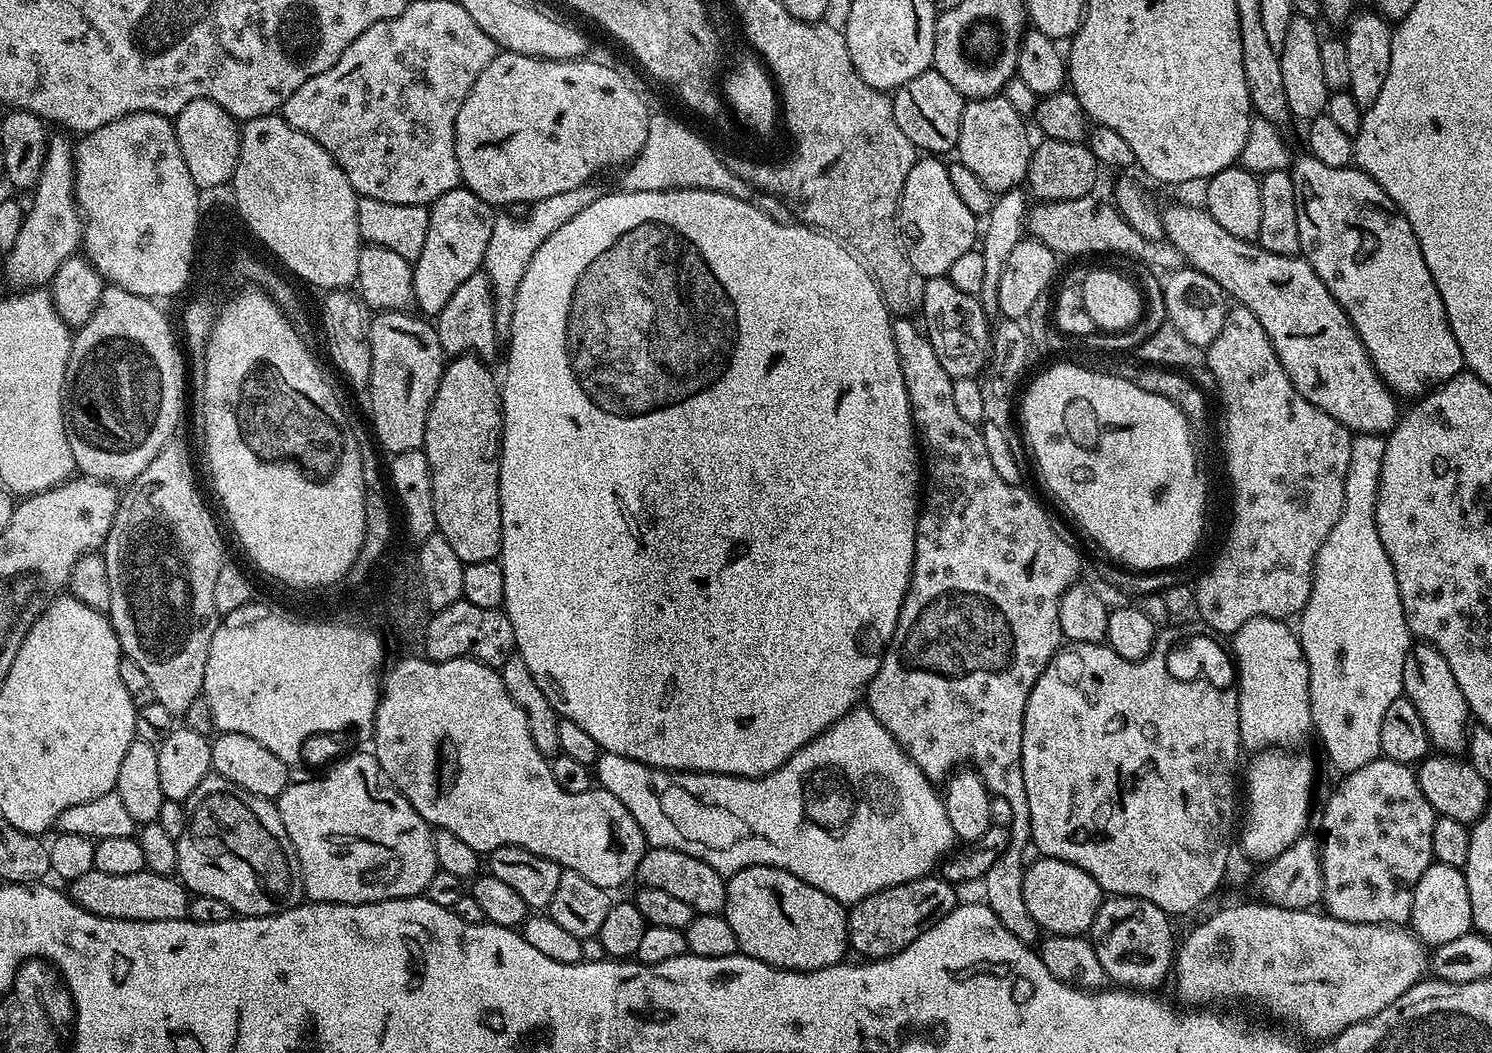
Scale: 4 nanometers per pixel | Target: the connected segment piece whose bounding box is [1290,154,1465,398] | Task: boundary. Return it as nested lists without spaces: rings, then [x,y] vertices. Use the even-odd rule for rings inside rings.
[[[1311,154],[1303,155],[1297,160],[1295,157],[1291,161],[1290,171],[1294,182],[1294,202],[1298,206],[1298,238],[1304,259],[1308,261],[1314,274],[1318,274],[1318,278],[1322,278],[1322,282],[1326,282],[1326,290],[1330,290],[1330,294],[1334,294],[1338,306],[1342,306],[1342,310],[1346,310],[1354,330],[1358,330],[1358,338],[1362,338],[1362,346],[1366,346],[1372,365],[1376,368],[1376,373],[1383,378],[1385,386],[1392,389],[1400,398],[1427,396],[1429,392],[1439,388],[1441,384],[1457,376],[1459,372],[1465,371],[1465,366],[1462,350],[1458,346],[1458,338],[1454,338],[1454,334],[1450,330],[1450,322],[1446,318],[1446,306],[1442,302],[1442,294],[1438,294],[1438,286],[1434,286],[1434,278],[1430,278],[1430,270],[1426,270],[1426,258],[1422,258],[1420,243],[1410,222],[1406,222],[1406,218],[1398,210],[1398,206],[1386,194],[1386,190],[1382,190],[1382,186],[1378,186],[1378,182],[1374,182],[1374,178],[1370,178],[1370,174],[1366,174],[1361,168],[1326,166],[1326,162],[1318,162],[1318,158],[1314,158]]]

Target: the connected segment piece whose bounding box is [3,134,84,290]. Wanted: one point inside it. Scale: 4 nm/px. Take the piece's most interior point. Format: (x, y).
(53, 229)

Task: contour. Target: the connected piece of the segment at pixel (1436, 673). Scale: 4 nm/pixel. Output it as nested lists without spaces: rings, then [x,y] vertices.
[[[1423,642],[1413,643],[1411,650],[1406,654],[1406,666],[1402,666],[1402,695],[1422,714],[1422,722],[1426,722],[1428,739],[1433,749],[1444,754],[1460,754],[1468,747],[1470,731],[1470,713],[1468,703],[1458,690],[1458,681],[1446,663],[1446,658],[1438,654],[1432,644]]]

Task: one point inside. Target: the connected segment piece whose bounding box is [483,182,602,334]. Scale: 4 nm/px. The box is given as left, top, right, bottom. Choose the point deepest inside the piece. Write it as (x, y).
(512, 242)

